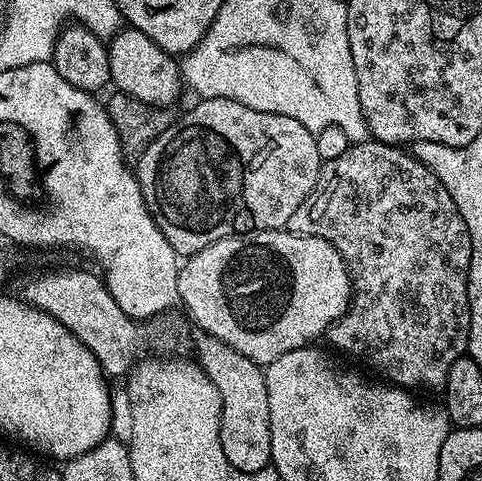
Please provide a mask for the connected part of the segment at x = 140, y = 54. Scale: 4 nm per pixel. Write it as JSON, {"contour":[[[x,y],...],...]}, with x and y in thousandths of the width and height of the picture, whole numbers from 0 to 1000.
{"contour":[[[249,56],[247,64],[228,77],[222,91],[222,121],[230,148],[230,175],[245,189],[268,195],[293,212],[324,220],[355,220],[369,204],[371,189],[382,189],[373,127],[280,58]]]}

